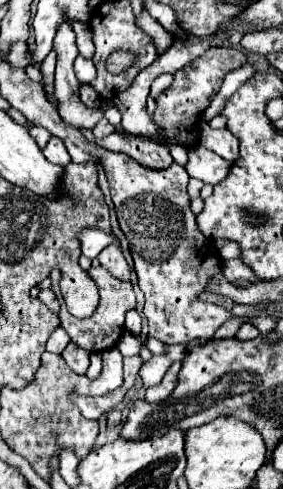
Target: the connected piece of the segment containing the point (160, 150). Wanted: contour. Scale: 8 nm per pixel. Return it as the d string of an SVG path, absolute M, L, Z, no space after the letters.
M83 129L81 131L89 141L110 150L110 152L128 154L130 158L134 158L136 162L140 162L146 168L162 170L172 164L172 156L170 156L168 148L158 142L150 142L148 138L140 138L140 136L126 138L122 134L112 132L106 138L96 139L90 130Z

